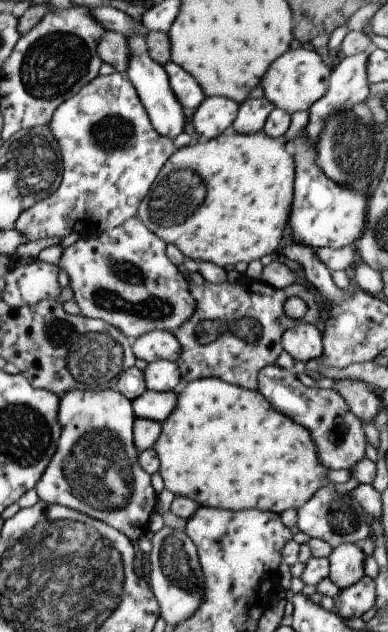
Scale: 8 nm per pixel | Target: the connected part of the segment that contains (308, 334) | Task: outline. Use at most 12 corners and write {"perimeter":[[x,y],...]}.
{"perimeter":[[298,322],[280,336],[294,362],[322,355],[321,327]]}

